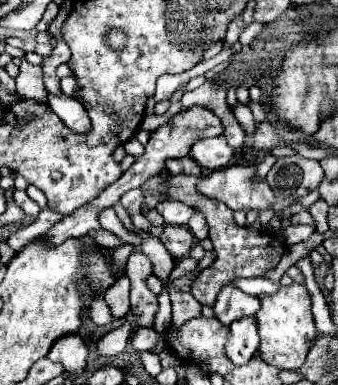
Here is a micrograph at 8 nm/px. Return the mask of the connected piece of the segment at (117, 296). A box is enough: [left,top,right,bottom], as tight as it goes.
[103,276,129,318]

